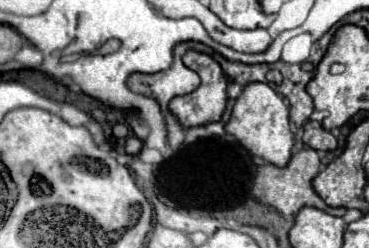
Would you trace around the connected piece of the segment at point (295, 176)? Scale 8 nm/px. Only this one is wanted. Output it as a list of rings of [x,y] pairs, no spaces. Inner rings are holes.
[[[307,147],[307,149],[299,151],[299,153],[295,153],[287,167],[275,167],[275,165],[259,167],[257,169],[257,177],[255,177],[255,185],[253,185],[253,195],[255,195],[257,201],[261,201],[263,205],[275,207],[285,217],[297,215],[299,209],[303,209],[303,207],[315,207],[315,209],[321,209],[321,211],[325,211],[329,215],[345,217],[347,209],[343,209],[343,207],[333,209],[329,205],[325,205],[325,201],[315,193],[313,179],[319,175],[319,171],[321,171],[321,161],[319,161],[317,151]]]

